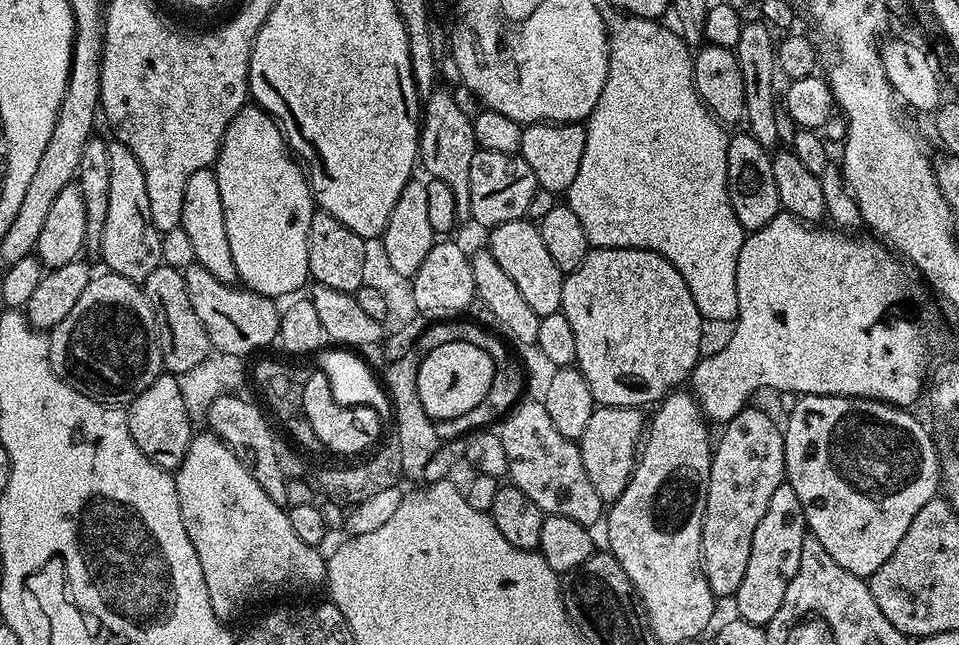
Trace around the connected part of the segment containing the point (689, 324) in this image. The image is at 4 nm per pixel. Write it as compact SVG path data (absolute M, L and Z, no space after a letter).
M592 248L582 266L567 273L559 311L574 330L575 367L586 378L597 405L606 408L639 408L655 405L689 379L702 358L700 339L705 321L678 270L657 252L641 248Z

